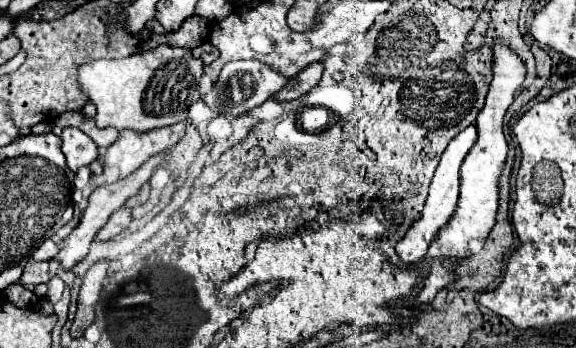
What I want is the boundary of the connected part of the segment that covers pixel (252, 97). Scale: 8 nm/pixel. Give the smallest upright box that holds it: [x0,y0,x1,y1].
[203,59,289,115]

